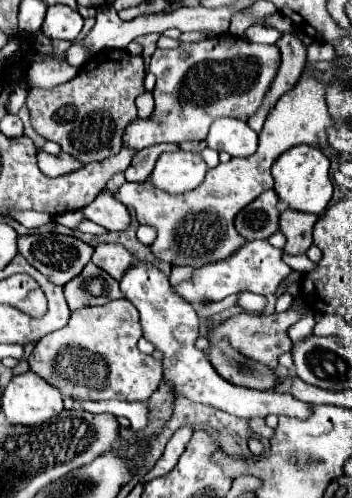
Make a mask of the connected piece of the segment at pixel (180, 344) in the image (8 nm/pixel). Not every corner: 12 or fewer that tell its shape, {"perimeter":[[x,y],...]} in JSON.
{"perimeter":[[156,265],[120,279],[174,397],[236,417],[306,419],[308,403],[222,379],[200,319]]}

